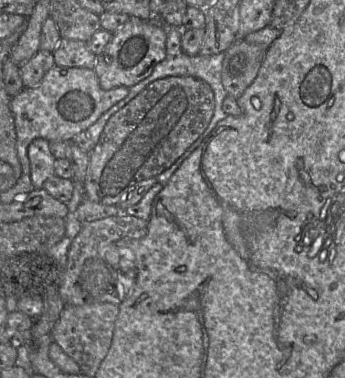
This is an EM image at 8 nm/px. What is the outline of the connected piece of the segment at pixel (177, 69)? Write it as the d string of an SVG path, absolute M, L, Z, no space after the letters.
M164 24L164 29L166 31L166 55L163 60L158 62L156 66L154 67L153 71L149 76L144 78L143 80L139 81L135 85L131 86L129 89L128 95L114 104L111 108L109 108L106 112L104 112L92 125L90 125L87 128L87 132L90 135L90 139L92 142L96 145L98 142L103 129L108 122L108 120L113 116L116 112L118 112L120 109L122 109L126 104L128 104L133 98L135 98L144 88L146 88L150 83L157 79L165 78L168 76L192 76L199 79L204 80L207 82L211 89L214 92L214 99L215 99L215 107L213 116L205 129L205 131L196 139L196 141L178 158L169 168L164 170L162 173L160 173L156 178L158 179L158 182L164 183L164 185L168 182L168 180L171 178L171 176L174 174L174 172L178 169L178 167L182 164L182 162L187 159L192 152L202 143L202 141L211 133L211 131L214 129L216 124L226 117L226 113L224 112L222 108L223 101L225 97L227 96L227 92L222 84L221 80L221 71L222 71L222 63L224 59L224 52L220 52L213 55L187 55L185 54L181 49L181 34L182 34L182 28L180 27L169 27Z

